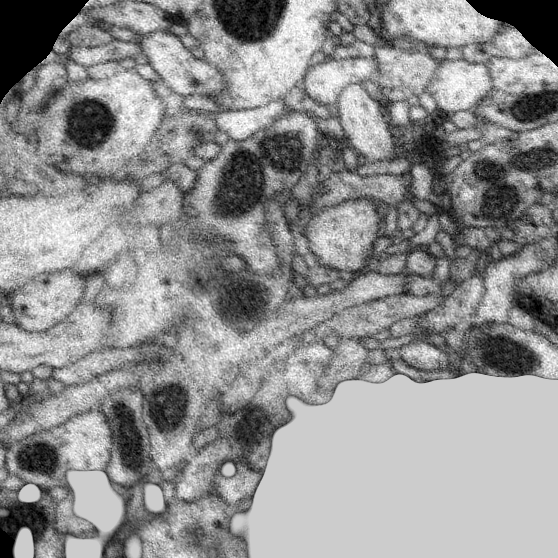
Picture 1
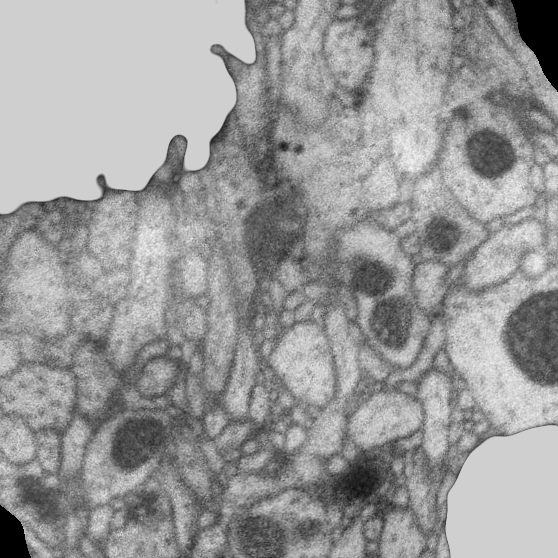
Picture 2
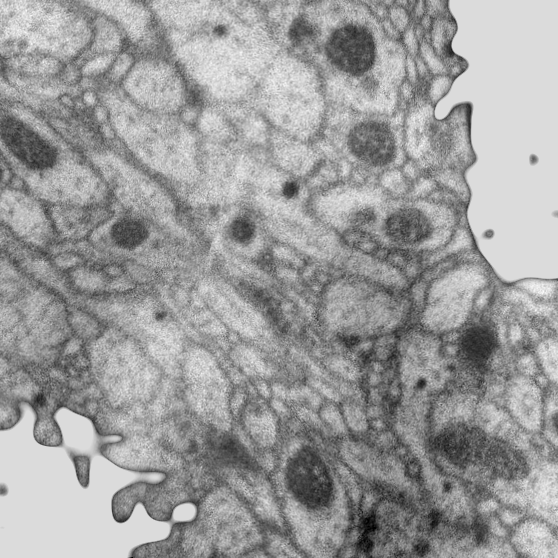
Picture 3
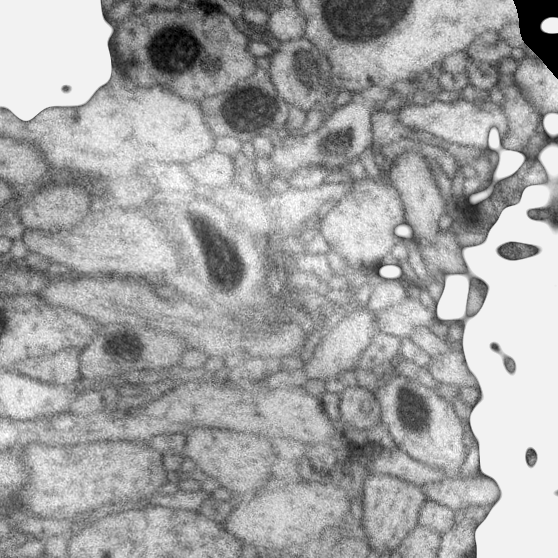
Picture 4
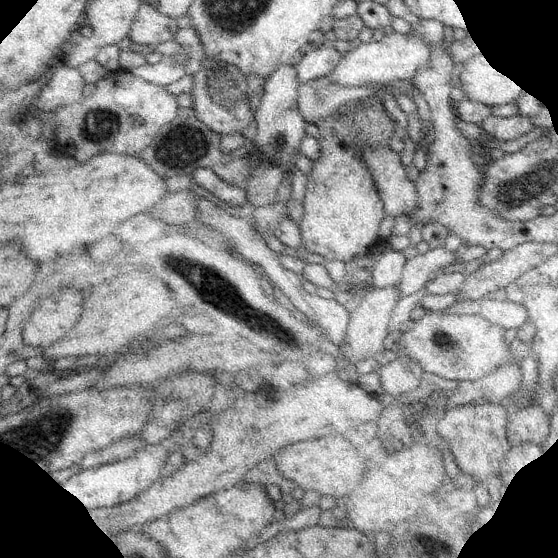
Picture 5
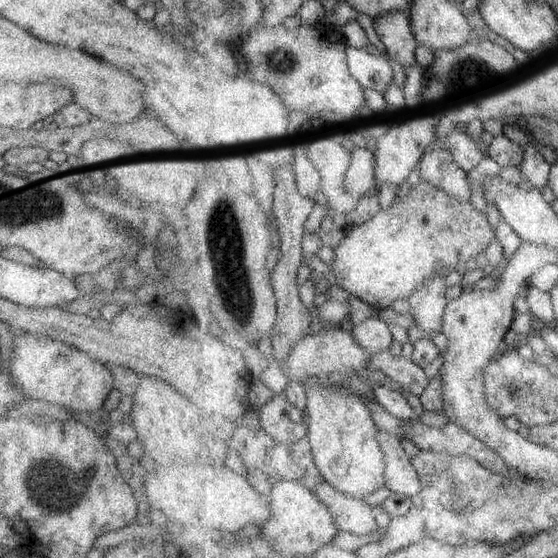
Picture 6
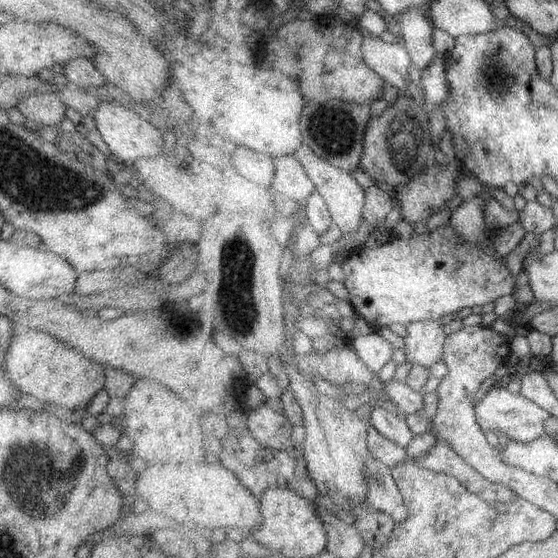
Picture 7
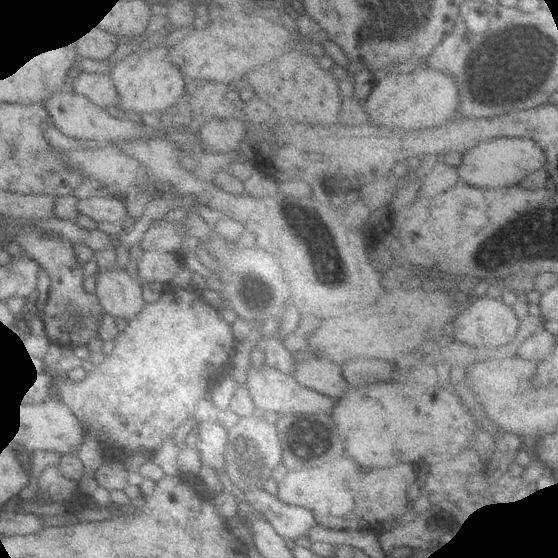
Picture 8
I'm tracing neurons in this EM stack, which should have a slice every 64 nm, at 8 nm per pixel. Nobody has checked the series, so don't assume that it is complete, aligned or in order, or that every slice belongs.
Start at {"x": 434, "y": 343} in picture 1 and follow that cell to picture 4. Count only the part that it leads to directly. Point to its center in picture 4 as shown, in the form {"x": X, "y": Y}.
{"x": 359, "y": 408}

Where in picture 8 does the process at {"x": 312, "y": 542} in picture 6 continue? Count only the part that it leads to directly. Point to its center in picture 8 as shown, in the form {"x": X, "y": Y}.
{"x": 143, "y": 81}

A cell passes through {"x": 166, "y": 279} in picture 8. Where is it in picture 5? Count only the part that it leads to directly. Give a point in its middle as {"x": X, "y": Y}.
{"x": 388, "y": 271}

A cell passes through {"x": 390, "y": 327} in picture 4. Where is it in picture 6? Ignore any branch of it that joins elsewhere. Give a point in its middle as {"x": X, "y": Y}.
{"x": 409, "y": 374}

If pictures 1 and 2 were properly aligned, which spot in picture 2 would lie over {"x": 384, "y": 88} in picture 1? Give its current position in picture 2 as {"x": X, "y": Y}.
{"x": 419, "y": 451}

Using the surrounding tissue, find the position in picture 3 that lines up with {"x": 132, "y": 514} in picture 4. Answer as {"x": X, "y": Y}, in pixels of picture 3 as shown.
{"x": 16, "y": 369}

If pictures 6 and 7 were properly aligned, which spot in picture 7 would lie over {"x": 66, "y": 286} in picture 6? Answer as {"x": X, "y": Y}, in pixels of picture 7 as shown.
{"x": 69, "y": 280}

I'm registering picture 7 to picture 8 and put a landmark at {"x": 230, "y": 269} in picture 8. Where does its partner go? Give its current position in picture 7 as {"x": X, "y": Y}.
{"x": 317, "y": 308}

